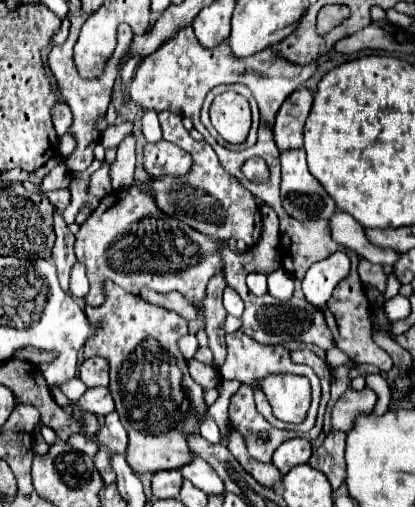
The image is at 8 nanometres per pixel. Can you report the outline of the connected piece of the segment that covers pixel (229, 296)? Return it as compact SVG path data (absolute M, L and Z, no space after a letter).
M227 287L225 293L223 293L223 305L225 305L225 311L229 315L233 315L233 317L241 317L243 315L243 301L231 287Z

